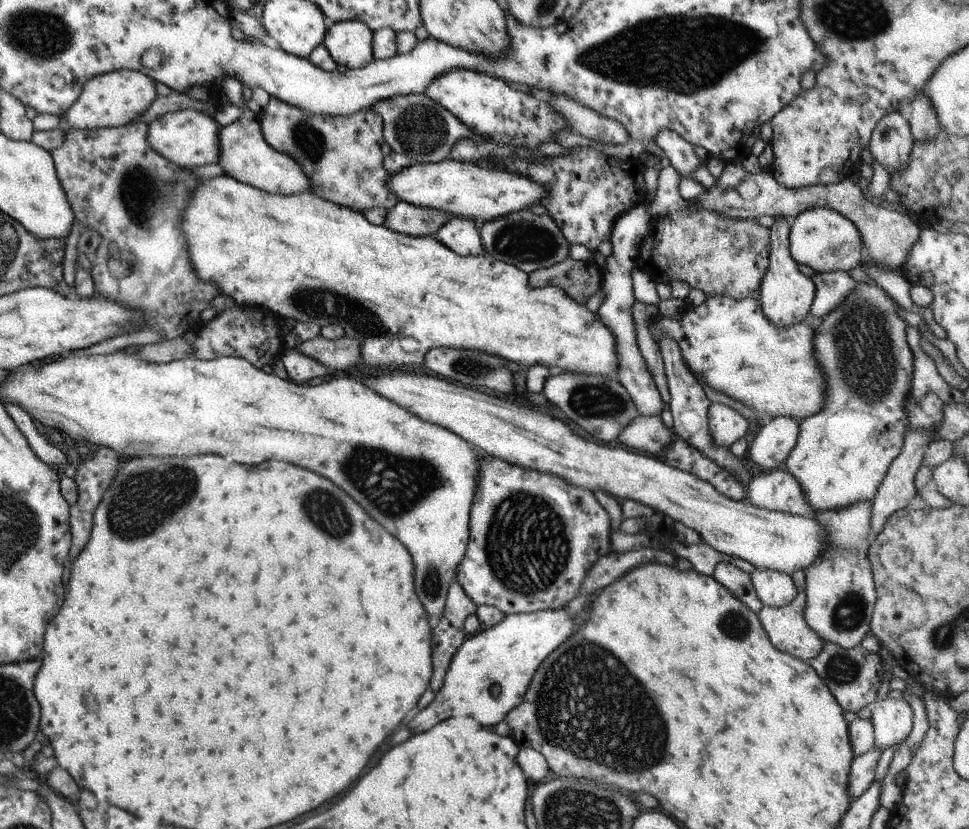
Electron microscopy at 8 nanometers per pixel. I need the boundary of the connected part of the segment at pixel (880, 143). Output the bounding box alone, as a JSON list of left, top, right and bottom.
[869,111,913,175]

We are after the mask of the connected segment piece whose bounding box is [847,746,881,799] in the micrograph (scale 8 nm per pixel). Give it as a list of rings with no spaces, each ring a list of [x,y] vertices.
[[[871,749],[858,757],[853,758],[848,772],[847,790],[851,799],[861,796],[873,782],[873,772],[881,751]]]

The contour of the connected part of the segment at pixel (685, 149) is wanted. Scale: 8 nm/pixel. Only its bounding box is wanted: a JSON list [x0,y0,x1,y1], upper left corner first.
[651,129,701,177]

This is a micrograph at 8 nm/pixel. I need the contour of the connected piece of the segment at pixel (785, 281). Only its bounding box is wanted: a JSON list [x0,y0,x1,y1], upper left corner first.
[758,215,814,328]

